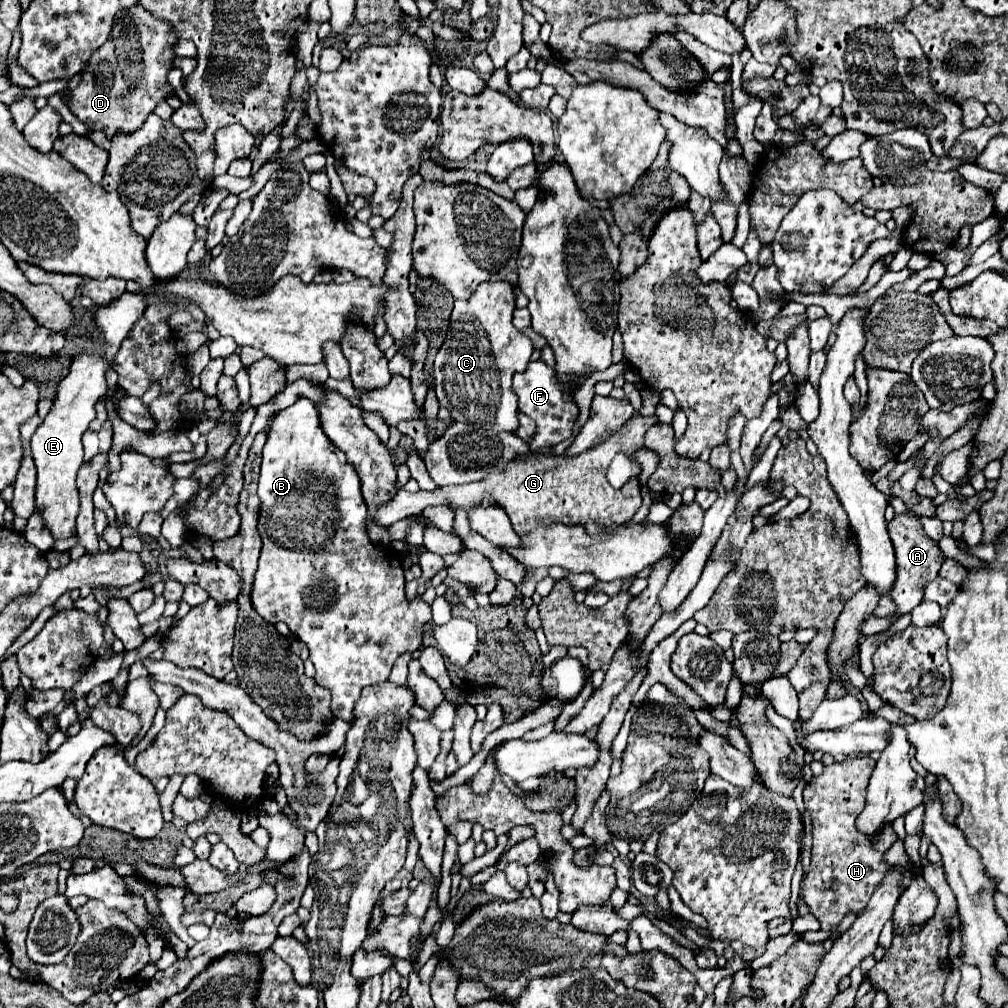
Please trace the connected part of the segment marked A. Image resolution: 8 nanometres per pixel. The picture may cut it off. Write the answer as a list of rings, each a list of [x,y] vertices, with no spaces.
[[[913,510],[895,514],[895,518],[889,520],[887,526],[889,526],[889,536],[893,540],[893,546],[895,546],[895,556],[897,556],[897,580],[895,580],[895,586],[889,592],[889,596],[899,606],[897,614],[907,614],[923,600],[925,584],[931,582],[931,578],[939,576],[945,556],[943,556],[941,548],[937,546],[937,542],[925,534],[921,518]]]

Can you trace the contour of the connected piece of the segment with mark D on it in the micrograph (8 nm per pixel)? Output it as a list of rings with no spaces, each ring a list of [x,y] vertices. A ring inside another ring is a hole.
[[[139,4],[127,10],[113,24],[109,40],[93,52],[89,58],[81,84],[73,90],[71,112],[85,122],[91,130],[105,128],[107,136],[113,136],[117,130],[133,132],[139,130],[143,120],[153,112],[159,100],[173,92],[165,76],[171,70],[173,44],[177,42],[171,26],[151,16]],[[147,42],[155,42],[155,52]]]

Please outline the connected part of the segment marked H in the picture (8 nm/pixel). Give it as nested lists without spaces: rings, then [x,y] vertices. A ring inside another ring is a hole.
[[[847,758],[845,762],[833,762],[803,790],[805,808],[811,812],[813,820],[813,850],[811,872],[801,882],[801,896],[805,904],[811,906],[813,916],[821,922],[821,930],[825,932],[837,928],[849,912],[861,914],[873,896],[873,890],[889,872],[885,852],[897,840],[893,826],[881,830],[881,842],[869,842],[869,838],[865,838],[855,826],[855,820],[865,806],[865,790],[873,766],[873,758]]]

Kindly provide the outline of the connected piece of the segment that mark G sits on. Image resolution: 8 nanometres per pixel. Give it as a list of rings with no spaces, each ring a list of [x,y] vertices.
[[[631,418],[619,432],[615,432],[607,442],[601,446],[567,458],[567,456],[553,456],[549,448],[541,452],[533,452],[525,460],[513,460],[507,464],[507,470],[499,470],[489,474],[481,482],[461,484],[461,486],[437,486],[435,490],[419,490],[419,492],[407,492],[399,490],[397,496],[381,506],[377,510],[375,522],[383,526],[391,526],[399,520],[405,520],[409,516],[419,516],[427,506],[453,506],[463,510],[473,510],[473,506],[501,506],[507,510],[507,516],[511,518],[513,530],[519,536],[525,536],[529,530],[535,530],[537,526],[551,526],[553,522],[565,522],[565,526],[585,526],[589,534],[599,534],[599,530],[605,530],[605,526],[621,526],[621,522],[627,522],[641,506],[641,484],[639,476],[629,478],[629,482],[617,490],[609,486],[605,474],[607,466],[613,460],[615,454],[625,454],[627,458],[633,458],[633,462],[639,466],[635,454],[643,448],[645,432],[649,426],[653,426],[657,418]]]

